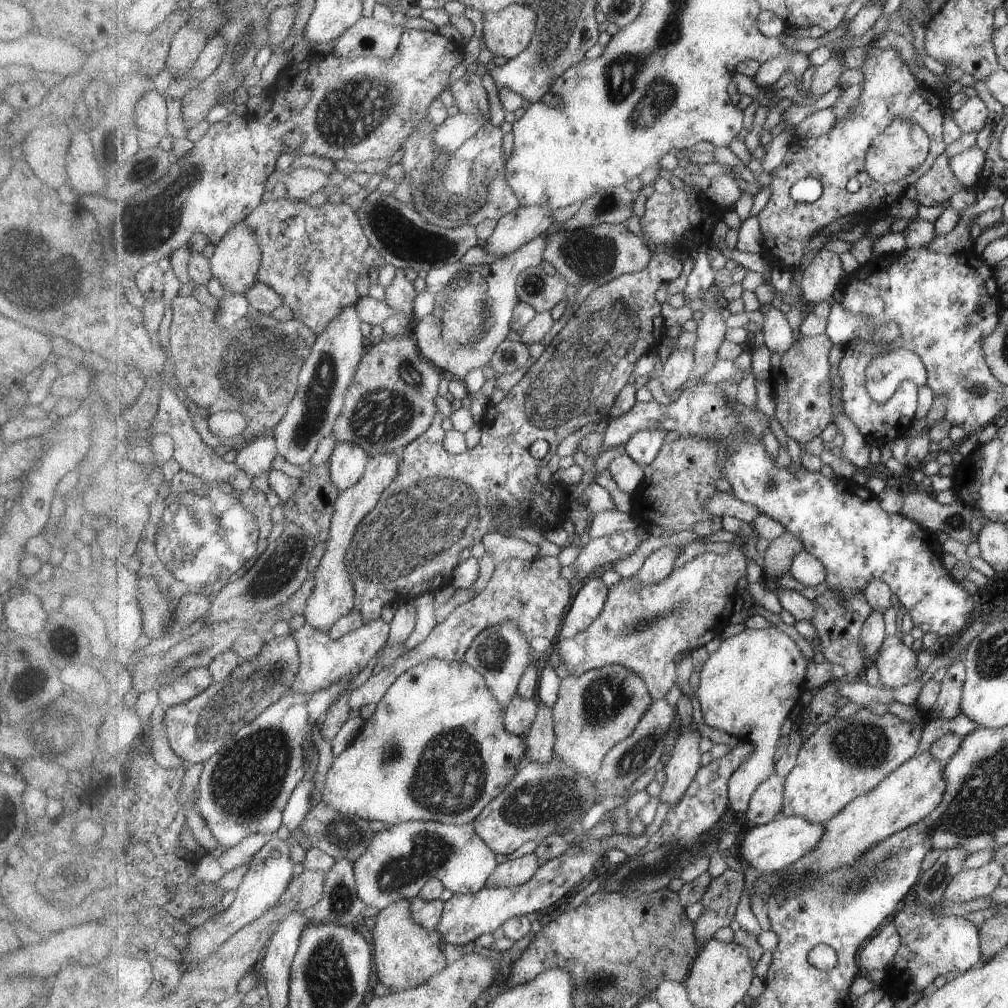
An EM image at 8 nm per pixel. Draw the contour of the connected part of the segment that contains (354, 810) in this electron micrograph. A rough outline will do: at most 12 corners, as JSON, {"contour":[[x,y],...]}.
{"contour":[[466,660],[397,677],[322,798],[474,823],[526,739]]}

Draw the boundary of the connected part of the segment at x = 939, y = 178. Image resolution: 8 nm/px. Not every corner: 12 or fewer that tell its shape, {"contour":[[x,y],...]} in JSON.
{"contour":[[946,152],[916,182],[919,204],[934,207],[967,190]]}

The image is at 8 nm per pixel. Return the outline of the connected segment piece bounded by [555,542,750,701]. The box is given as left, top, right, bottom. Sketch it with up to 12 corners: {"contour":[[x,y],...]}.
{"contour":[[739,542],[659,584],[611,586],[586,631],[555,642],[569,674],[621,665],[655,701],[673,658],[731,622]]}

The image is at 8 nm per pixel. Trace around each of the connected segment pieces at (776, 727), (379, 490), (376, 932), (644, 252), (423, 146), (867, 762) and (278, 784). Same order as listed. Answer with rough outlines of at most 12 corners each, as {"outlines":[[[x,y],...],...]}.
{"outlines":[[[779,629],[721,640],[696,694],[705,724],[755,752],[733,773],[746,814],[776,772],[807,661]],[[401,453],[371,458],[344,490],[303,612],[328,632],[355,608],[348,550],[398,475]],[[411,899],[380,910],[376,976],[391,993],[447,967],[442,944]],[[613,222],[555,223],[544,260],[571,289],[645,270],[645,238]],[[420,121],[401,159],[425,220],[451,229],[520,207],[505,134],[455,154]],[[863,708],[822,724],[784,786],[824,824],[919,748],[925,722]],[[351,678],[290,690],[204,762],[218,846],[274,837],[303,742]]]}

